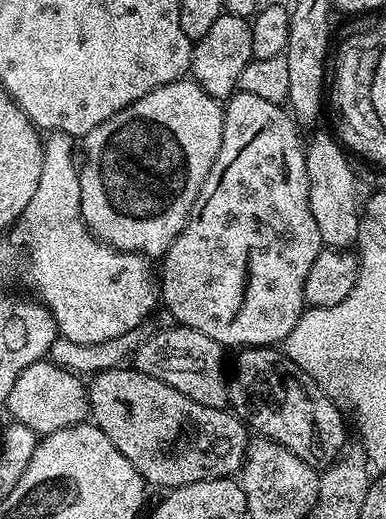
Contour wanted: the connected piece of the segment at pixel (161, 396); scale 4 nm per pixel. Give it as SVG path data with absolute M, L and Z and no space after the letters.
M126 369L91 375L86 386L88 409L94 425L110 436L114 448L134 464L149 487L175 488L198 480L239 475L250 434L235 413L206 408L190 396L182 396L178 388L154 380L154 376Z

